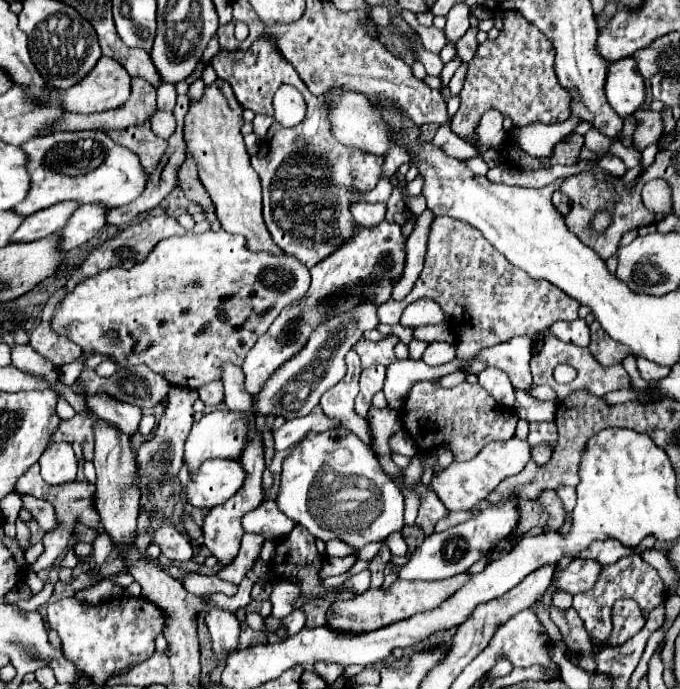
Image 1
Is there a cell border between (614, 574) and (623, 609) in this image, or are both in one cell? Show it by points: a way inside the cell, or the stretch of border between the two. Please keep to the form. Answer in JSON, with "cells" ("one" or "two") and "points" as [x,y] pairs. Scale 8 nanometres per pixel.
{"cells":"two","points":[[593,639],[603,642],[608,639],[608,636],[611,636],[613,628],[611,613],[614,604],[618,600],[635,600],[640,605],[642,611]]}

